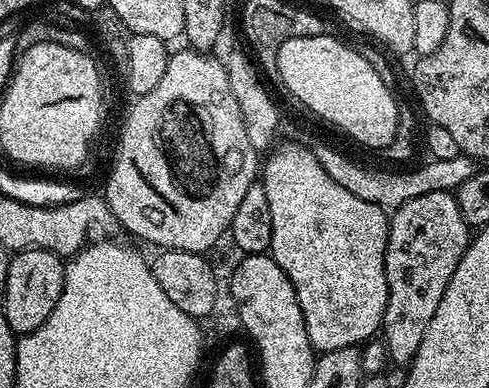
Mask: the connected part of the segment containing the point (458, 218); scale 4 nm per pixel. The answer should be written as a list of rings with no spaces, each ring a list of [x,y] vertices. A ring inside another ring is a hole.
[[[437,192],[423,194],[419,198],[413,198],[409,202],[399,207],[393,212],[389,220],[387,230],[387,253],[385,254],[385,274],[387,275],[387,305],[385,306],[385,314],[383,315],[383,327],[381,329],[381,339],[387,344],[387,355],[392,361],[395,360],[402,366],[410,365],[411,359],[417,354],[417,346],[421,346],[421,338],[425,334],[425,330],[429,330],[429,318],[433,318],[433,314],[437,314],[437,302],[441,302],[441,294],[445,294],[445,286],[449,286],[449,278],[453,278],[453,270],[457,270],[457,266],[461,262],[461,258],[465,254],[469,243],[469,229],[465,218],[459,209],[458,199],[451,192]]]

